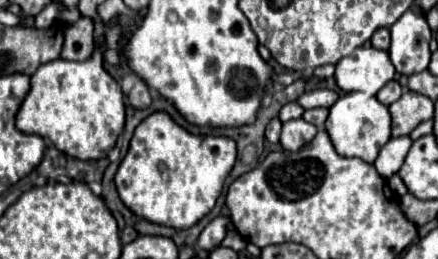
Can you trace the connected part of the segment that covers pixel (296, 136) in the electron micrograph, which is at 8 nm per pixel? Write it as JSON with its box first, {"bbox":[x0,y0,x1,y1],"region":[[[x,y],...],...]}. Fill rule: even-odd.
{"bbox":[281,119,317,151],"region":[[[293,119],[283,123],[283,131],[281,131],[281,147],[285,151],[297,151],[301,149],[305,143],[309,143],[317,133],[317,127],[307,123],[305,119]]]}

